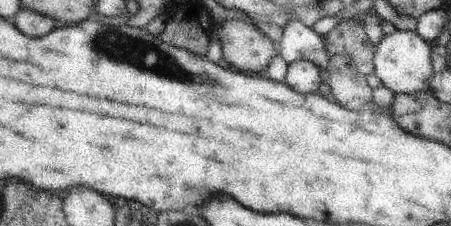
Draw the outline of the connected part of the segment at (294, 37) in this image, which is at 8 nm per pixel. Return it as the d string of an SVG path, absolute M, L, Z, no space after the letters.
M290 20L284 26L279 46L278 53L287 63L306 60L314 62L320 69L326 69L331 58L320 35L300 20Z

